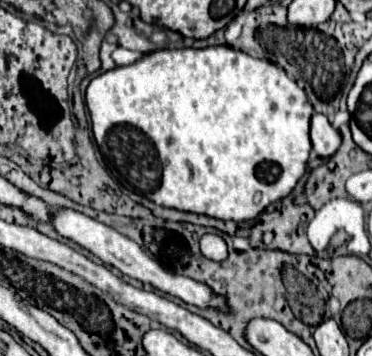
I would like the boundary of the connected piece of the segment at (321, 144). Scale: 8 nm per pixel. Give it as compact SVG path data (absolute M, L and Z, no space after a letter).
M320 113L312 115L310 121L310 139L312 139L312 149L320 157L330 157L338 151L342 143L342 135L338 129L334 129L328 121L328 117L322 117Z

